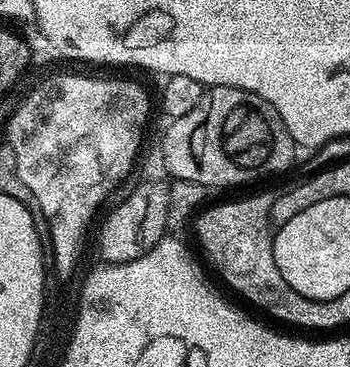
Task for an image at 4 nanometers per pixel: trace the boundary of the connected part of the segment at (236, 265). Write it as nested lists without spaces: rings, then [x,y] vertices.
[[[257,193],[254,197],[241,197],[238,201],[225,201],[222,205],[202,208],[196,214],[197,237],[205,248],[207,256],[213,260],[221,277],[242,297],[250,301],[257,309],[262,309],[269,317],[282,321],[285,325],[294,325],[297,331],[307,331],[311,325],[329,325],[333,317],[325,317],[325,305],[313,305],[315,299],[299,295],[283,279],[275,263],[271,242],[271,210],[273,197],[270,194]]]

